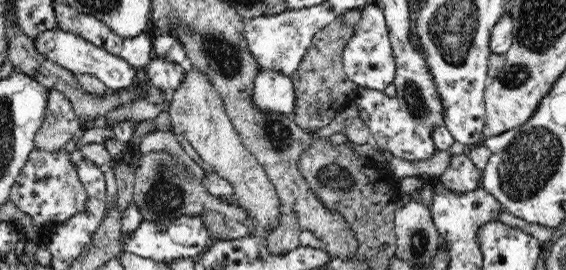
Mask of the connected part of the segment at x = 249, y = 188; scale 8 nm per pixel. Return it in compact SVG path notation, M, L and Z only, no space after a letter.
M188 61L183 66L186 67L184 80L168 100L173 133L189 141L199 156L209 166L213 166L220 177L233 185L231 203L245 209L256 222L252 232L264 236L269 228L279 224L277 218L280 216L281 205L277 191L269 182L262 164L245 149L235 124L227 115L227 107L219 95L219 88L215 88L203 70L191 66Z

